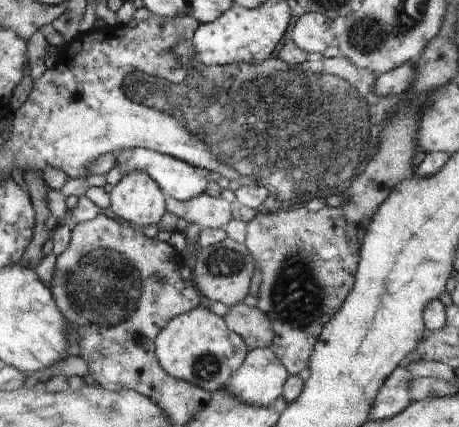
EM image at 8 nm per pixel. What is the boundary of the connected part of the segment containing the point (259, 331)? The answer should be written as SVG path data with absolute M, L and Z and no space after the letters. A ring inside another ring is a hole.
M235 303L222 317L236 335L242 335L249 350L267 348L272 343L274 332L270 320L259 307Z

